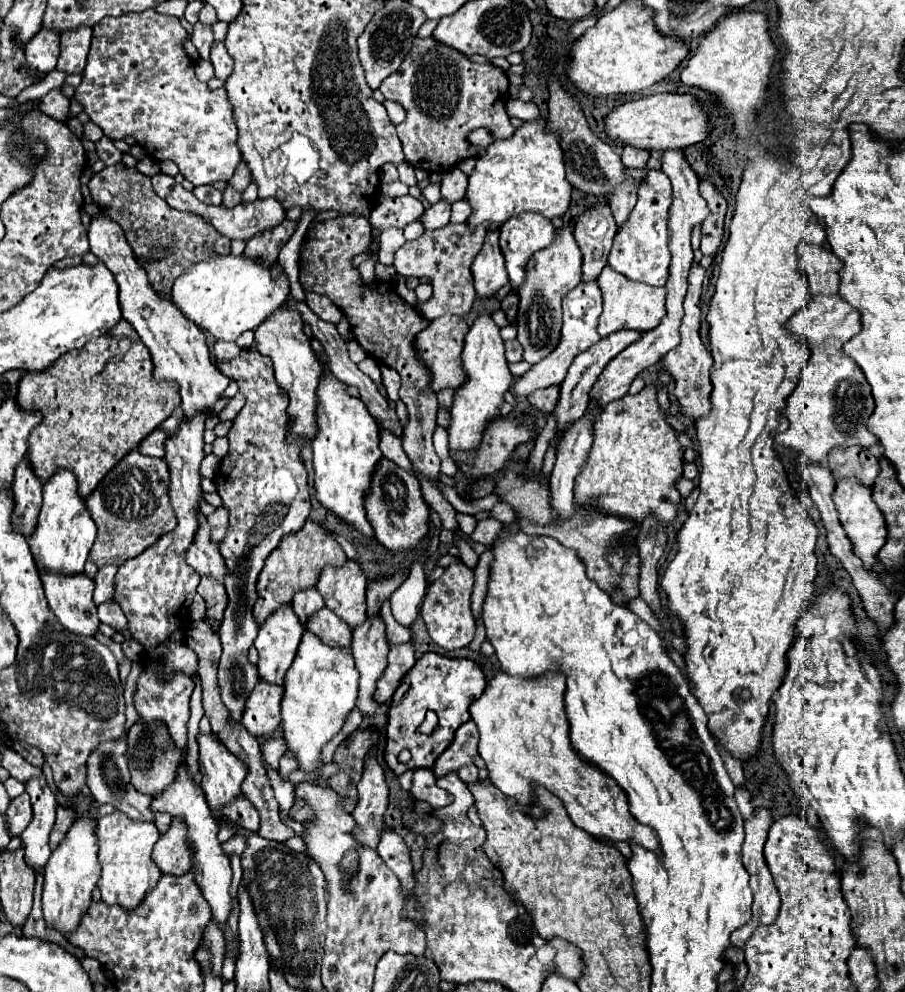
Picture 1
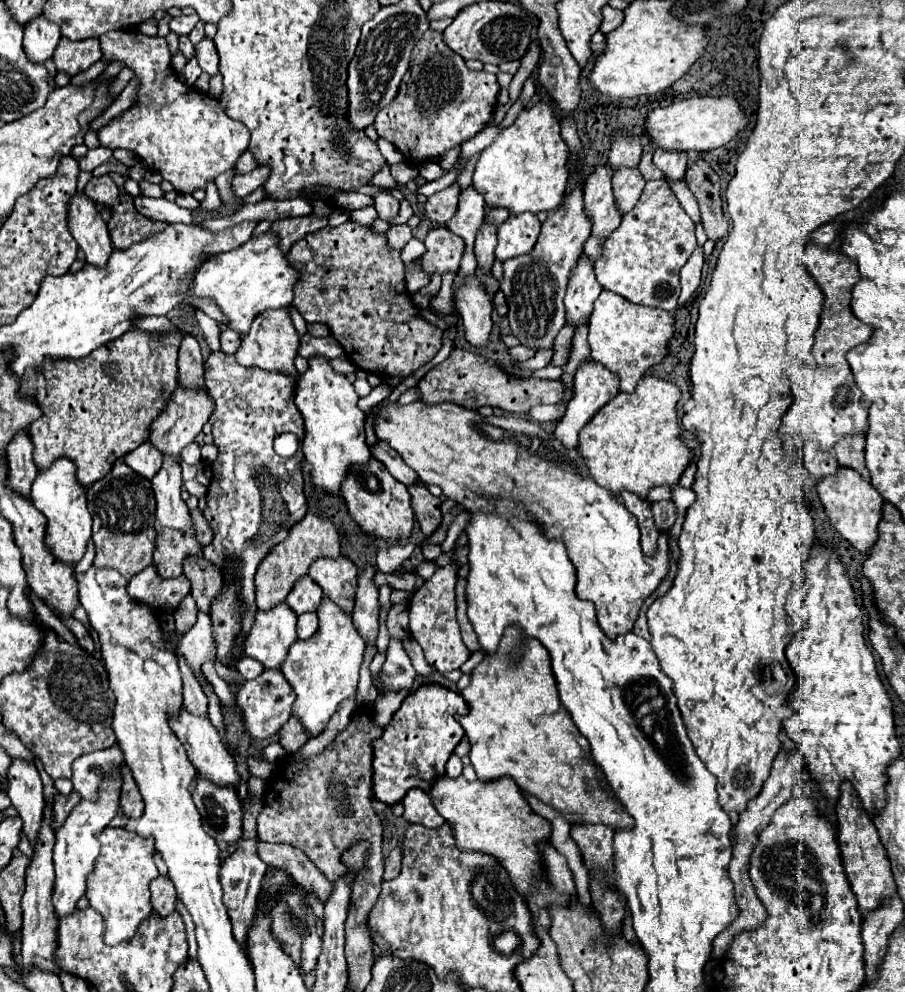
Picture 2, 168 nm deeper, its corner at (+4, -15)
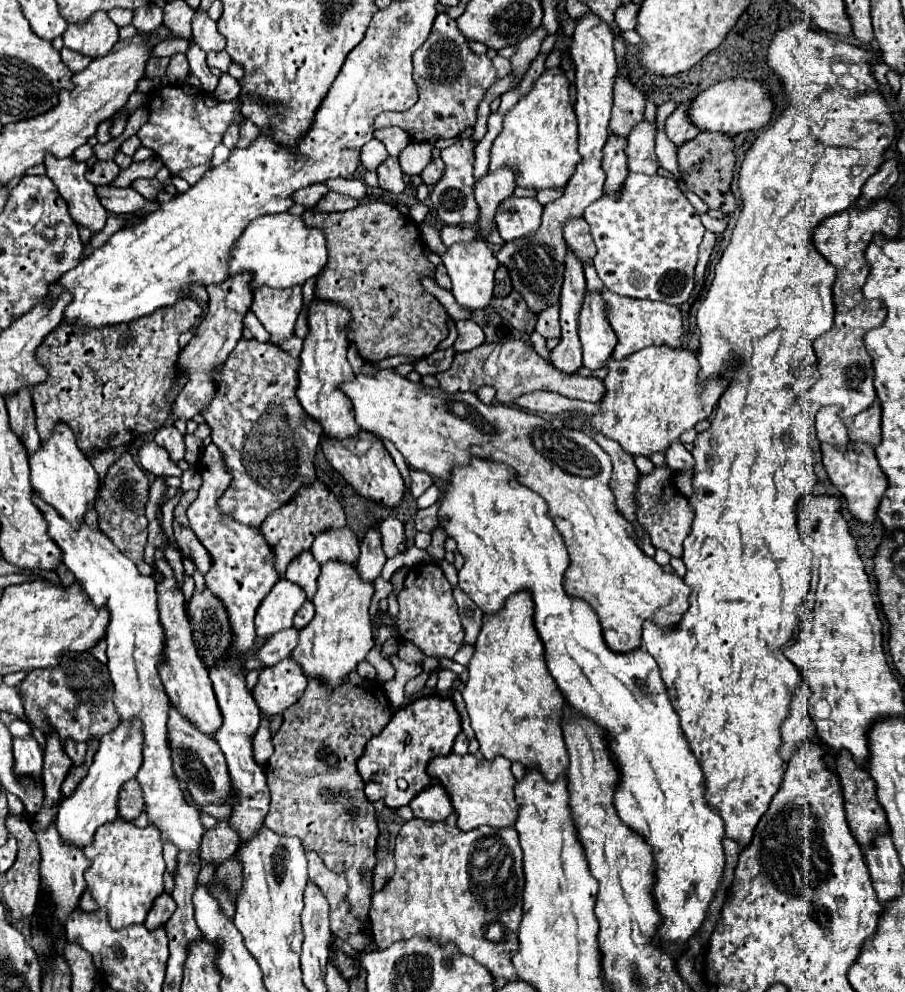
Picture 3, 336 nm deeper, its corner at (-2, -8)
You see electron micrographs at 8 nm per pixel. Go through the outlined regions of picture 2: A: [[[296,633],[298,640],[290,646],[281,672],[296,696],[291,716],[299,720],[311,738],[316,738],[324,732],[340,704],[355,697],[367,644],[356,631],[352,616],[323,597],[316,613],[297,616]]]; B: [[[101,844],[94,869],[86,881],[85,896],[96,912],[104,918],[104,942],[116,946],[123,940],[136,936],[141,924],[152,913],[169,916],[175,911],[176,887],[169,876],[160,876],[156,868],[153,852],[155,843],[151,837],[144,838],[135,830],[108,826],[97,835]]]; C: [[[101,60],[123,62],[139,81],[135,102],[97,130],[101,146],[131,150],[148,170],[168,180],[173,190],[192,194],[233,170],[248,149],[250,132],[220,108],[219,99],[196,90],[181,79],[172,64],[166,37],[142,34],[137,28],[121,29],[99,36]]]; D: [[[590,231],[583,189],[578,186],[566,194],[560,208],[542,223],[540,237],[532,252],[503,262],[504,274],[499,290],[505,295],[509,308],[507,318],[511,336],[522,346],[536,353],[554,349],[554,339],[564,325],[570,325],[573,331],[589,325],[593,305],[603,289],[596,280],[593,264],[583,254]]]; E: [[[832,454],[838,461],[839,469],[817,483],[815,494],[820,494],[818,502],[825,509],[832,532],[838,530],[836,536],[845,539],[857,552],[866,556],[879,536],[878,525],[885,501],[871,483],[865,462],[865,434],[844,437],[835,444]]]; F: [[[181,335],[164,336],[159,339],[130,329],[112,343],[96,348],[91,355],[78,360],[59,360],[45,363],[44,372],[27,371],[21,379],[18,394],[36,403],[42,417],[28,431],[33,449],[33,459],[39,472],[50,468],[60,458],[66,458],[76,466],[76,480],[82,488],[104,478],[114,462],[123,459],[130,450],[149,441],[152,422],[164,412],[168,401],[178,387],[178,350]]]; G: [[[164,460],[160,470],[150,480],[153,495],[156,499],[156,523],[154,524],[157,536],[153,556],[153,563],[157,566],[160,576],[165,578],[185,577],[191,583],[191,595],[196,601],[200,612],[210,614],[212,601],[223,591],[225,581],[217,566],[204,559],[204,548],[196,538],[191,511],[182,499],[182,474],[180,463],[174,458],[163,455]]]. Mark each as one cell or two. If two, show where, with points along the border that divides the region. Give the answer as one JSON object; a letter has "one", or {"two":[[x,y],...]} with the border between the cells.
{"A":{"two":[[315,613],[318,618],[318,626],[315,633],[305,639],[298,639]]},"B":{"two":[[158,875],[148,885],[153,912]]},"C":"one","D":{"two":[[582,252],[569,276],[562,298],[566,324]]},"E":{"two":[[839,468],[851,468],[870,482]]},"F":"one","G":{"two":[[202,557],[189,556],[183,562],[182,575]]}}

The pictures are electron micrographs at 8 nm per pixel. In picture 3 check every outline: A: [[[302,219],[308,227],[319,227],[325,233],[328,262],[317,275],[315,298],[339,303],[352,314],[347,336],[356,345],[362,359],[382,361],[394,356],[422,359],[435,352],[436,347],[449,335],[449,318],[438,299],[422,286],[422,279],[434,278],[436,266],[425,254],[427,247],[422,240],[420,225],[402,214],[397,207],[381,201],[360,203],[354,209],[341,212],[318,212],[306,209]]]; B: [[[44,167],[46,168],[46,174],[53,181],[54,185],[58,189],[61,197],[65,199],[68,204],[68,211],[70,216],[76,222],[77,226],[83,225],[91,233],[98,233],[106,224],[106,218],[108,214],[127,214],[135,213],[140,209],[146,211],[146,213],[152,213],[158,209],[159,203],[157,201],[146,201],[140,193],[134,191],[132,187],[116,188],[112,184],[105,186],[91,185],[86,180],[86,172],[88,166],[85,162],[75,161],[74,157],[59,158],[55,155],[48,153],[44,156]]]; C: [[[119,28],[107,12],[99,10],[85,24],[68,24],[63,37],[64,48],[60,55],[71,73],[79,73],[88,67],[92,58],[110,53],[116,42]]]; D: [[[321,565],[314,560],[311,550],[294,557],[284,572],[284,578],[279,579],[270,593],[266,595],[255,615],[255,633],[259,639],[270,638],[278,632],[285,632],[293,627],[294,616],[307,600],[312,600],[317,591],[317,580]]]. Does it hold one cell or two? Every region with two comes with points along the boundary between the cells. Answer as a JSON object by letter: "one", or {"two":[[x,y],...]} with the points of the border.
{"A":"one","B":{"two":[[96,186],[96,196],[101,206],[108,213]]},"C":{"two":[[64,48],[71,48],[92,57]]},"D":{"two":[[284,578],[295,583],[305,593],[307,599]]}}

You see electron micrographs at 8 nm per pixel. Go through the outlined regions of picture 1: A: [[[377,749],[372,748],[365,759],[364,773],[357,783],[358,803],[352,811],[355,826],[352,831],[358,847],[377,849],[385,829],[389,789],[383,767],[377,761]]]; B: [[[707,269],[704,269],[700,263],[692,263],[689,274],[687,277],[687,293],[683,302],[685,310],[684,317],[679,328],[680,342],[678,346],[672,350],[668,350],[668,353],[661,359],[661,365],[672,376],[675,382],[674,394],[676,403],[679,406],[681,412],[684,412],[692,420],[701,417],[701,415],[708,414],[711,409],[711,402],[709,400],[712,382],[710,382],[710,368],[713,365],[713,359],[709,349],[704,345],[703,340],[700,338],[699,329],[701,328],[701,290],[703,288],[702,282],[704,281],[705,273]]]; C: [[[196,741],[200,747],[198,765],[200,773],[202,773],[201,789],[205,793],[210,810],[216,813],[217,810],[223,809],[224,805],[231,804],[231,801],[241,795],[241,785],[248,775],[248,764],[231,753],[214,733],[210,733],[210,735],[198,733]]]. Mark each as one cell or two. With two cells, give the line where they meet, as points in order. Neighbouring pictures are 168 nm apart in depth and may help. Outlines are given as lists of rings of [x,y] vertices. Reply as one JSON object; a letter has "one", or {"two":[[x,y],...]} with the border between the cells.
{"A":"one","B":"one","C":"one"}

